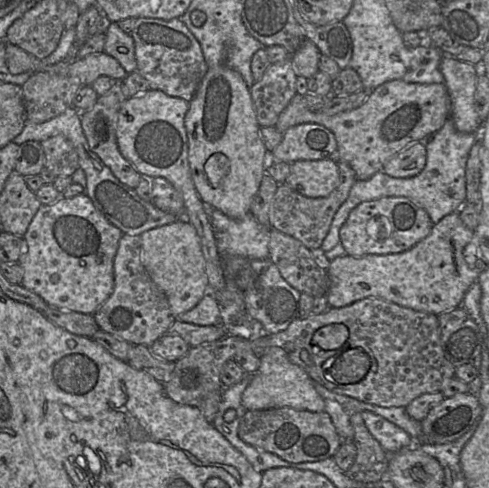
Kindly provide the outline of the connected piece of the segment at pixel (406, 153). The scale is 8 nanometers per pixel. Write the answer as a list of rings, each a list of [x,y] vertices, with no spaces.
[[[414,142],[390,158],[383,171],[395,178],[413,177],[419,174],[426,164],[426,147],[424,142]]]

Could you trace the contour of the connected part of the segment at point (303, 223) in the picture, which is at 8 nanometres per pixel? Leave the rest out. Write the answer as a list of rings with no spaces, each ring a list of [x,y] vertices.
[[[337,161],[339,184],[327,197],[309,198],[291,189],[287,184],[279,184],[269,211],[270,227],[299,240],[308,249],[320,248],[327,236],[335,214],[346,201],[355,183],[354,170],[344,161]]]

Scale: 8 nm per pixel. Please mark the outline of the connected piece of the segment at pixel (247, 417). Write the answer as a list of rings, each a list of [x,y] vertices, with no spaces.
[[[291,407],[248,410],[241,418],[238,435],[245,443],[292,462],[317,462],[333,457],[342,444],[330,415]]]

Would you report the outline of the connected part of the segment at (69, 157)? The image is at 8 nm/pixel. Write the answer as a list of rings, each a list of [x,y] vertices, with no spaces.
[[[56,135],[42,142],[45,168],[55,176],[72,176],[80,167],[76,149],[64,135]]]

